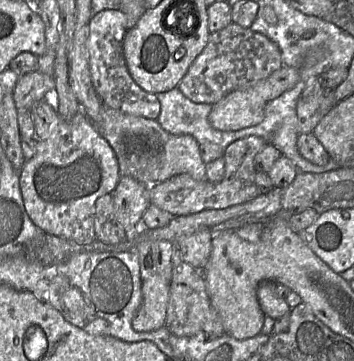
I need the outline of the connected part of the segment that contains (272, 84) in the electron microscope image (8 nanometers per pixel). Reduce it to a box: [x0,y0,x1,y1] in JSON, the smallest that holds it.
[208,66,300,131]

